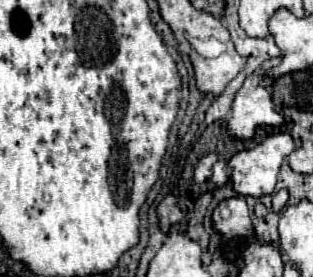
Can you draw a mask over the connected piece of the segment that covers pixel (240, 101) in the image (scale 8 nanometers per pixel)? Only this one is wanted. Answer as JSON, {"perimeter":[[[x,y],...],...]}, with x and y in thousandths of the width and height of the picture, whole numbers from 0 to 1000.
{"perimeter":[[[843,249],[812,256],[754,336],[728,473],[741,495],[799,502],[831,451],[907,451],[907,422],[875,394],[869,336],[837,307]]]}

